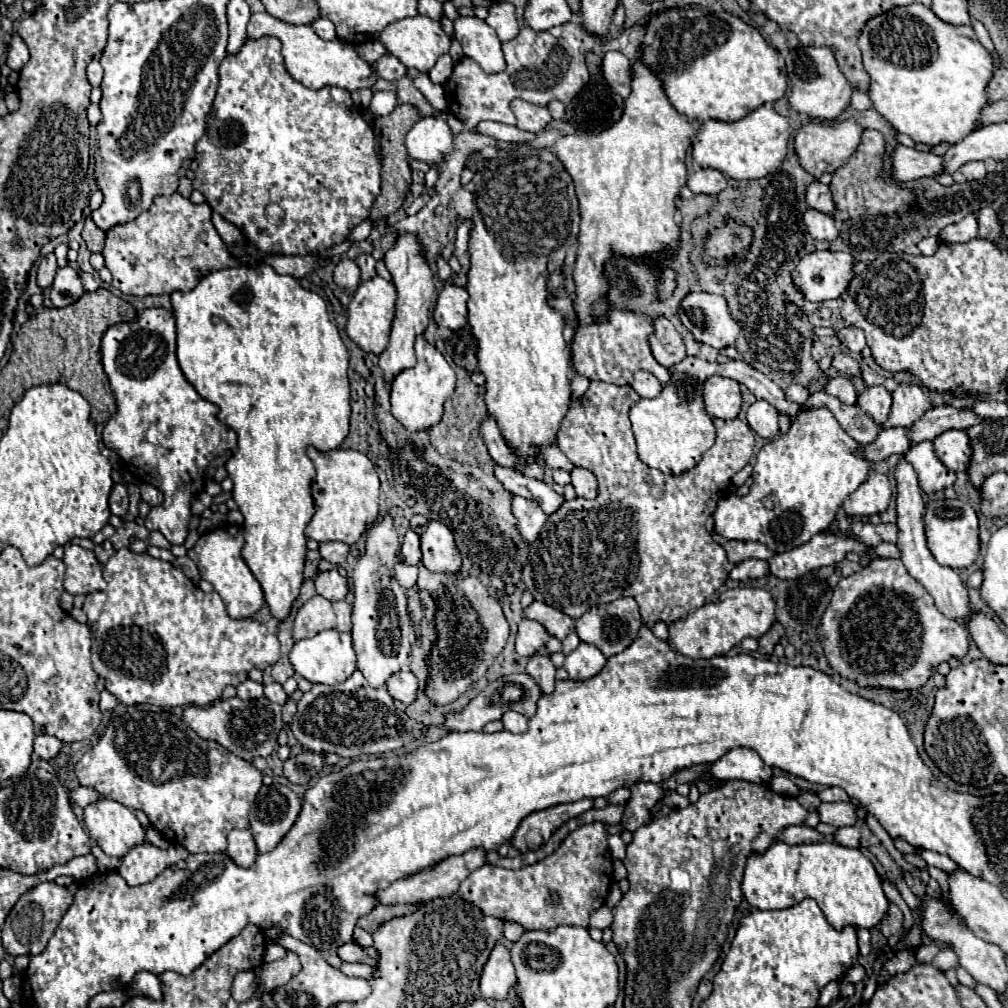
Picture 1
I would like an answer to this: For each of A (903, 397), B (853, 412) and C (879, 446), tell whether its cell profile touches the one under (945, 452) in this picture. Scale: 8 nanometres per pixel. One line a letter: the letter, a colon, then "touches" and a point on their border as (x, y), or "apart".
A: apart
B: apart
C: apart

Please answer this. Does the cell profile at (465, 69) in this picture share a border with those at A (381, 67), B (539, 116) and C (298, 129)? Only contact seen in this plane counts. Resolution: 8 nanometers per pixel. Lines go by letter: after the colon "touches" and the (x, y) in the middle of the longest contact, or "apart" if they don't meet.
A: apart
B: touches (525, 101)
C: apart

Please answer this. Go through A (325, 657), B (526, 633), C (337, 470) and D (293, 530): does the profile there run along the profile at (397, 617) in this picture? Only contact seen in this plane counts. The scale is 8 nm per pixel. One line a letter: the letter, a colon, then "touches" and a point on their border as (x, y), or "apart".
A: touches (353, 649)
B: apart
C: touches (367, 526)
D: apart

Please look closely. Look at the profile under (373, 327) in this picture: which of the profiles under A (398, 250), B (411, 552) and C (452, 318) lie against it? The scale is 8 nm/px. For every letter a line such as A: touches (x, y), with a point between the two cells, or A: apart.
A: touches (394, 316)
B: apart
C: apart

